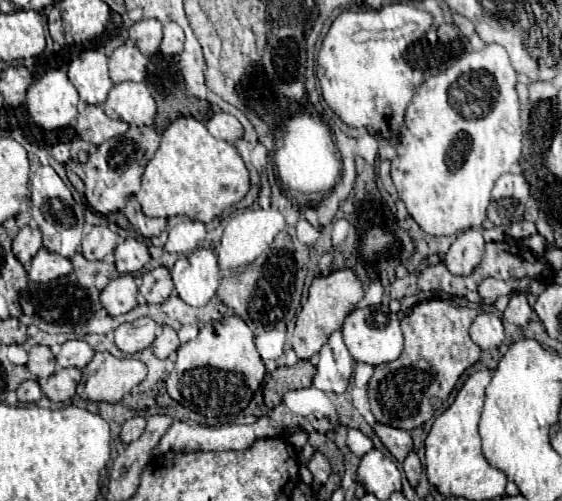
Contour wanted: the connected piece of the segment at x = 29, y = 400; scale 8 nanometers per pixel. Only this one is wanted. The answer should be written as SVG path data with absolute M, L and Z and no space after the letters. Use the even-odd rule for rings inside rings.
M25 380L25 382L19 384L19 388L17 388L17 398L19 398L21 404L33 404L33 402L37 402L41 396L43 396L43 392L41 392L41 386L39 386L37 380Z

